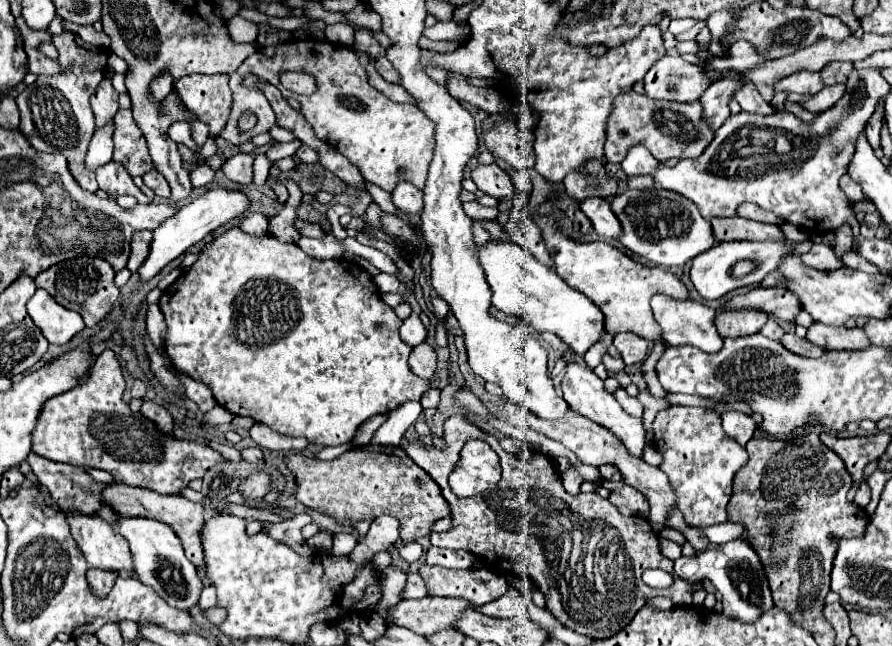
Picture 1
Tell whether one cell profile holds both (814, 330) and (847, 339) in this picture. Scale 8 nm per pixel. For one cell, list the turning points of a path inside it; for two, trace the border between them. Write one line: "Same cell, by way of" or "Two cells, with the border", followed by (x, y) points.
Same cell, by way of (831, 333)

